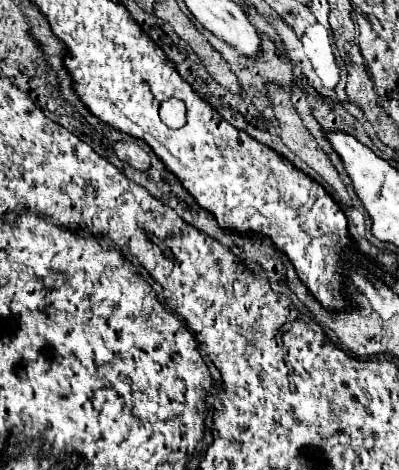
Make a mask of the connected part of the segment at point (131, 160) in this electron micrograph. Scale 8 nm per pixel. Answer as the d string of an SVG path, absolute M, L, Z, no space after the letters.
M120 141L114 149L118 159L122 159L126 165L138 169L138 171L148 171L150 167L150 157L148 153L134 141Z

